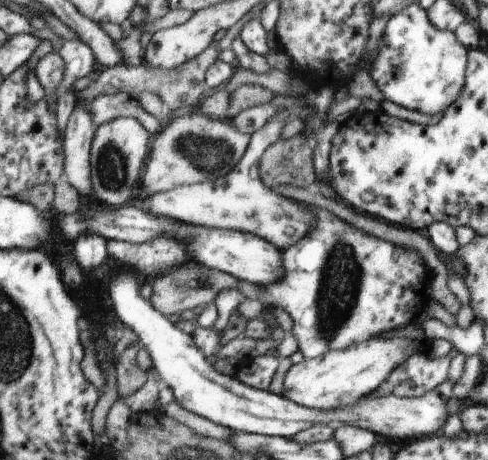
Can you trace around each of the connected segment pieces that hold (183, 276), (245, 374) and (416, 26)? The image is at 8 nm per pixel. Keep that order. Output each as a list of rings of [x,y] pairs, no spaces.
[[[188,262],[180,268],[171,270],[168,274],[154,279],[150,302],[167,317],[173,314],[180,315],[188,308],[204,307],[216,298],[220,290],[235,288],[236,284],[238,284],[238,278],[234,278],[231,274],[211,269],[200,263]]]
[[[274,355],[247,358],[244,368],[238,370],[236,377],[245,383],[246,386],[267,391],[274,374],[276,374],[279,360]]]
[[[417,1],[388,20],[383,36],[382,50],[369,72],[382,96],[398,106],[424,114],[448,110],[464,90],[470,51],[458,42],[454,31],[436,28],[428,18],[428,10]]]

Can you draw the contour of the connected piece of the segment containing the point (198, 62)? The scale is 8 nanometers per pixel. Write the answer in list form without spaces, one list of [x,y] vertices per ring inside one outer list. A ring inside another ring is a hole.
[[[210,45],[206,50],[202,51],[200,56],[193,58],[192,61],[186,61],[184,65],[176,66],[173,69],[157,69],[143,63],[142,65],[124,65],[112,66],[106,68],[98,79],[90,86],[80,92],[75,92],[74,104],[82,102],[84,106],[90,106],[92,100],[98,96],[114,96],[118,92],[125,92],[135,99],[138,98],[141,92],[153,92],[162,99],[162,102],[167,111],[174,111],[184,106],[192,106],[196,104],[201,96],[207,93],[205,83],[205,74],[207,68],[217,60],[218,50],[214,45]]]

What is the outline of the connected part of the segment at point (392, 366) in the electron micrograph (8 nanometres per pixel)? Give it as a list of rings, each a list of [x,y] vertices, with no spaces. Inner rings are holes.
[[[425,334],[415,339],[406,337],[370,338],[350,348],[330,350],[316,358],[305,358],[286,372],[281,395],[306,408],[332,410],[346,408],[374,394],[390,374],[410,358],[412,352],[428,351],[432,344]]]

